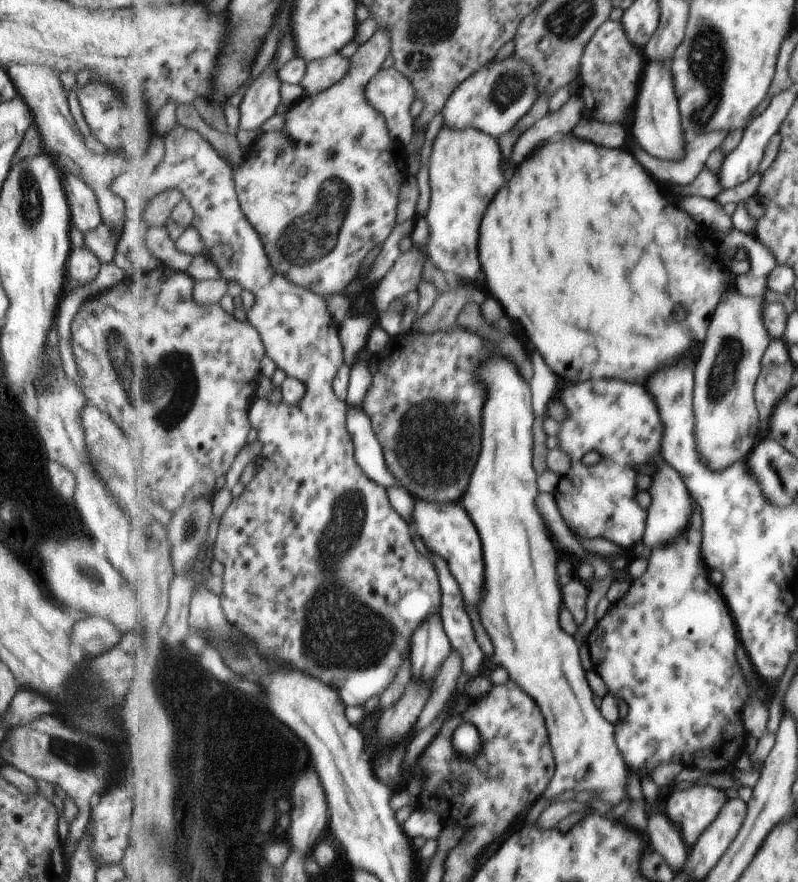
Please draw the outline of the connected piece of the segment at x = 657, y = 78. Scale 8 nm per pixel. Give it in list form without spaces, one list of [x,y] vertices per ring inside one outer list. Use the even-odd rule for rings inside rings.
[[[647,60],[639,98],[637,98],[637,108],[635,108],[633,132],[639,144],[657,158],[681,162],[688,155],[688,142],[686,141],[688,133],[682,123],[670,63],[666,65],[657,60]]]

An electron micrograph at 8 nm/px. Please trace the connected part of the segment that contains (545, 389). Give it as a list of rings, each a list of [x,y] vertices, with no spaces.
[[[536,350],[532,353],[531,363],[533,374],[529,386],[533,386],[533,413],[541,416],[545,413],[548,400],[555,395],[557,376],[544,364]]]

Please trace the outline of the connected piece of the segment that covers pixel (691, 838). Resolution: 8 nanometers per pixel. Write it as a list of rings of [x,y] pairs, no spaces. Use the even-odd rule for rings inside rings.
[[[691,786],[689,790],[677,792],[669,798],[667,814],[675,824],[681,824],[687,842],[695,844],[727,802],[729,798],[723,790],[711,786]]]

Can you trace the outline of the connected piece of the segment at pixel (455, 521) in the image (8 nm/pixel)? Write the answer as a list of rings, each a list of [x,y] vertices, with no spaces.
[[[417,498],[412,514],[412,526],[413,537],[418,536],[429,550],[448,562],[453,576],[457,578],[465,594],[465,602],[479,604],[485,588],[483,542],[467,510],[459,504],[443,504]]]

